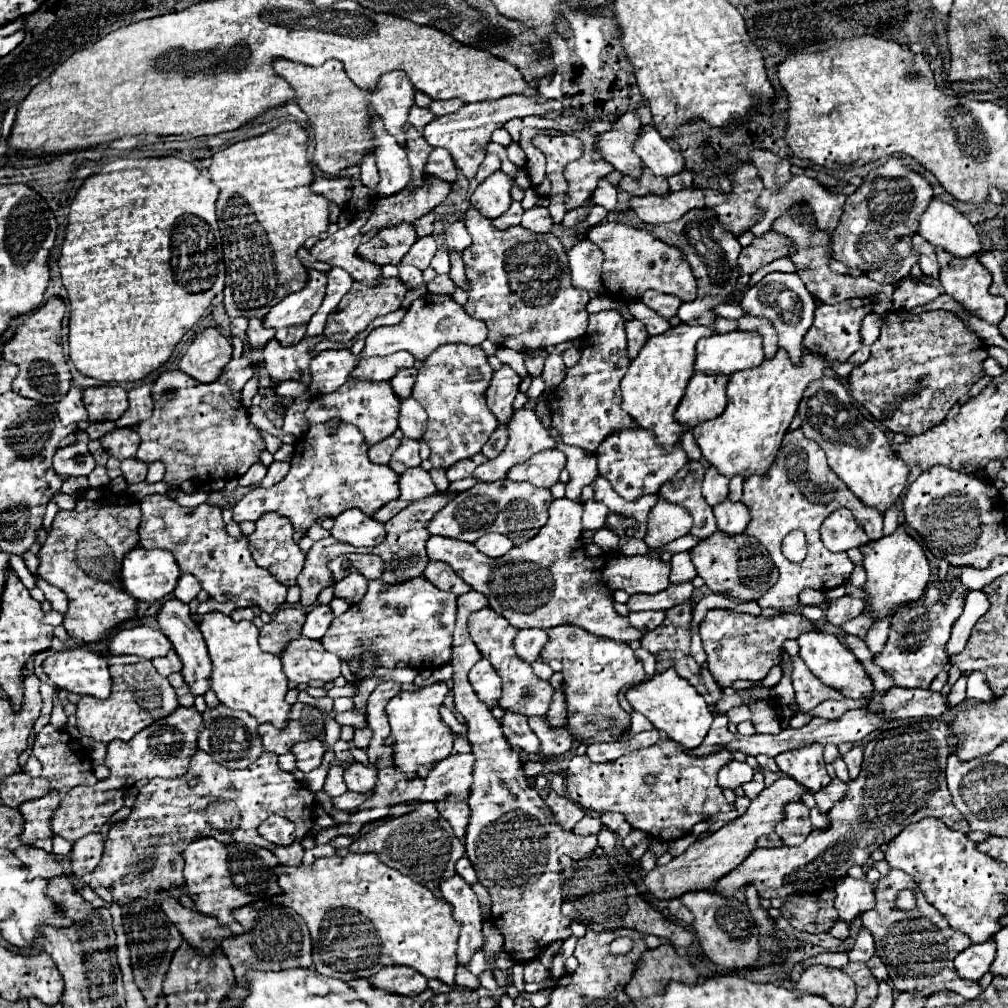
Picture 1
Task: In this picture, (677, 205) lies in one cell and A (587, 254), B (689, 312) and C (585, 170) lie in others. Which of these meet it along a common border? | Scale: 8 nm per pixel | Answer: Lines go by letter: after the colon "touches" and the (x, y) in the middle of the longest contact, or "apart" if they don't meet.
A: apart
B: touches (681, 217)
C: apart

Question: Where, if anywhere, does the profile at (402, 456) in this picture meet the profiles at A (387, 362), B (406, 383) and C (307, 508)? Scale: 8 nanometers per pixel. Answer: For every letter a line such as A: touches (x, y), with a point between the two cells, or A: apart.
A: apart
B: apart
C: touches (394, 469)

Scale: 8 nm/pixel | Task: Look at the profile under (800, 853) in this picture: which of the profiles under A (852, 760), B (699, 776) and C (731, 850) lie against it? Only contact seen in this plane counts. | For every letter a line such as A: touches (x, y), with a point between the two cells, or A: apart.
A: touches (860, 765)
B: apart
C: touches (731, 868)

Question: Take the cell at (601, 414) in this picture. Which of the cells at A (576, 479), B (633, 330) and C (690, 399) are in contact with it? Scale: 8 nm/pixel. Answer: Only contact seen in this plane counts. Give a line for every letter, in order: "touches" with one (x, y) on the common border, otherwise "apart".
A: touches (571, 445)
B: touches (626, 341)
C: apart

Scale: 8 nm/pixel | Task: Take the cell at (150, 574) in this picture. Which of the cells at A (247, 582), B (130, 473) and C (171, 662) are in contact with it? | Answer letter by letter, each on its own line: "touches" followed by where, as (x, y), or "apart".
A: touches (169, 551)
B: apart
C: apart

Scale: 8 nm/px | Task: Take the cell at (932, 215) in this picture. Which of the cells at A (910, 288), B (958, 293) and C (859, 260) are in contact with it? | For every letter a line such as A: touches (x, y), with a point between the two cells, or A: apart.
A: apart
B: touches (955, 255)
C: touches (921, 215)

